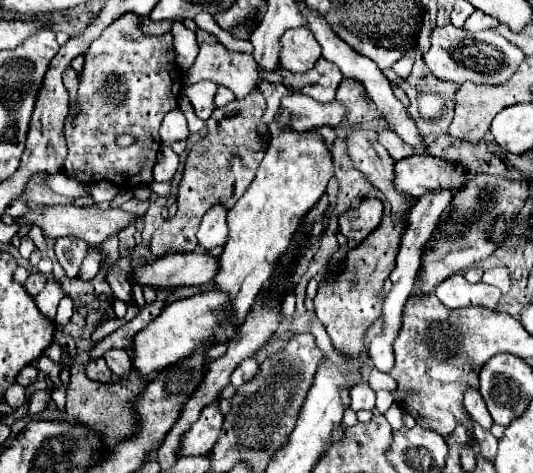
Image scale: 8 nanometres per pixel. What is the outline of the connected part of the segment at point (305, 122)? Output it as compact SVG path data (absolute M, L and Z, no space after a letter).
M302 93L286 95L278 111L280 113L286 111L290 115L290 127L294 131L306 131L310 127L320 127L320 125L336 127L342 121L346 121L346 107L340 105L338 101L318 103Z

